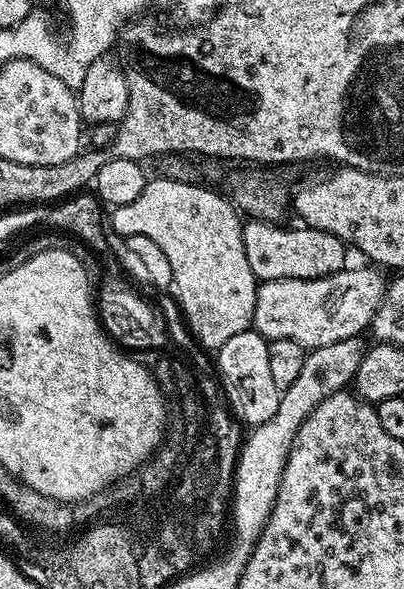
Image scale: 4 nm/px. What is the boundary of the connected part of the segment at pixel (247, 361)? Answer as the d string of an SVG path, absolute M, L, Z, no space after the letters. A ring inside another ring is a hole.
M250 329L238 332L238 336L230 336L230 340L226 340L226 344L222 344L215 355L216 366L220 369L220 382L228 397L227 405L233 415L248 428L270 422L279 408L282 392L278 384L274 384L270 373L268 344L269 339L255 329Z

